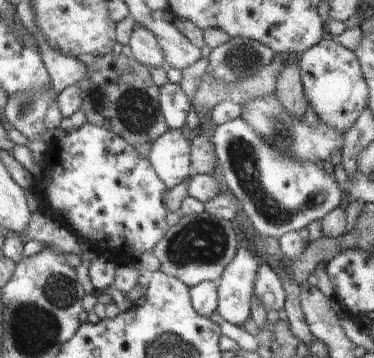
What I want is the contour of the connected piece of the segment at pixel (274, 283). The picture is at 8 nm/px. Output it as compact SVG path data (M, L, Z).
M262 261L259 264L254 281L255 295L261 300L264 308L270 310L281 310L285 306L285 290L279 276Z

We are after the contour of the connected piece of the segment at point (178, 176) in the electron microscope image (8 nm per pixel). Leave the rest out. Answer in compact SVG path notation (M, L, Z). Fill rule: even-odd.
M170 129L157 138L148 159L168 189L181 185L194 174L191 140L182 133L182 129Z

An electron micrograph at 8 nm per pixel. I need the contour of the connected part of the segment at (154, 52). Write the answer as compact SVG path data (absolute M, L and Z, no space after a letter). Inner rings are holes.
M134 25L129 45L132 56L142 63L146 68L162 67L168 68L164 60L164 53L152 32L144 27Z

